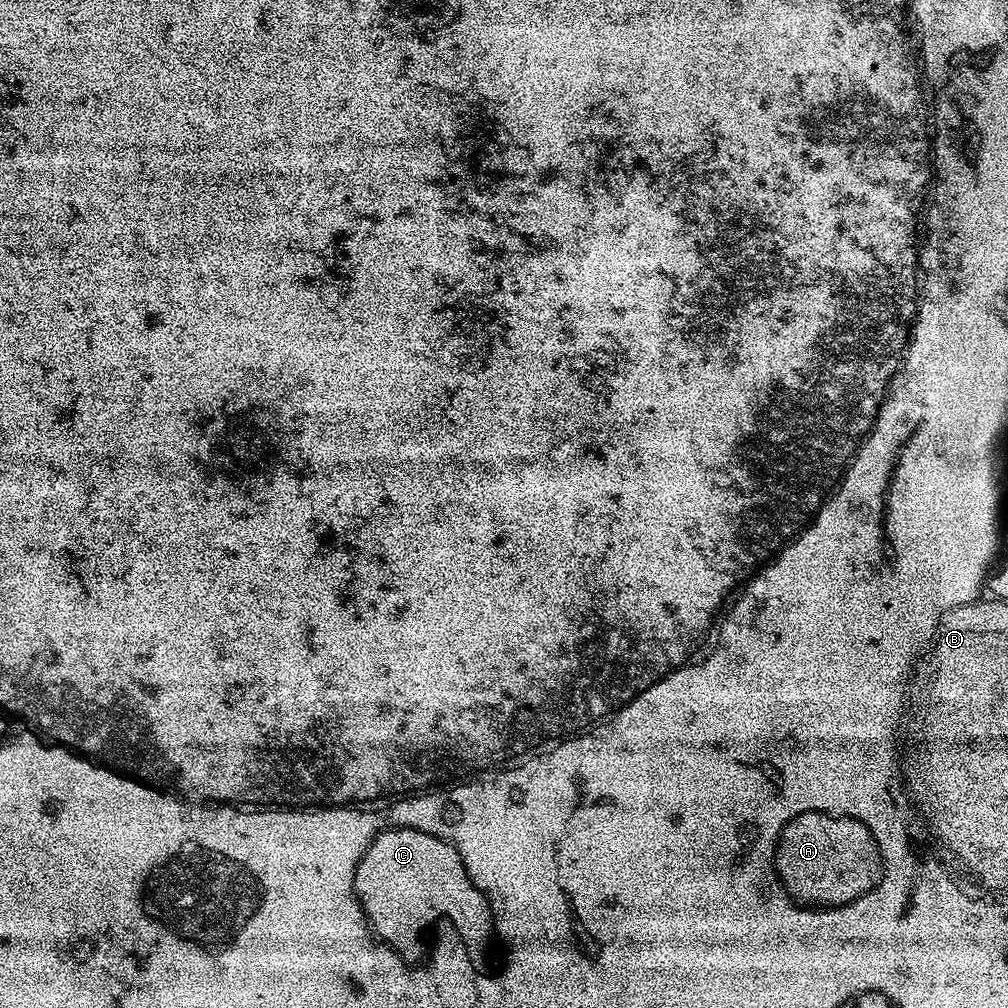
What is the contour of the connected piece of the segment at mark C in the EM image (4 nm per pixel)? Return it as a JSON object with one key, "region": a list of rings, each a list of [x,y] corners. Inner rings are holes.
{"region":[[[387,828],[380,832],[358,862],[354,886],[372,931],[409,962],[419,961],[424,952],[425,937],[416,936],[416,928],[417,932],[423,930],[430,917],[441,918],[447,912],[456,923],[455,935],[464,939],[463,947],[472,953],[473,961],[486,959],[492,940],[494,944],[488,899],[470,882],[456,847],[442,838],[434,838],[434,834],[422,834],[422,830],[413,828]],[[416,904],[428,904],[428,913],[416,916]]]}

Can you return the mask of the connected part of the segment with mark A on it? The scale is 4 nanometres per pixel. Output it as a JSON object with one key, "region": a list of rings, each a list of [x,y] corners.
{"region":[[[812,811],[800,814],[783,828],[777,840],[776,875],[789,899],[805,907],[832,907],[879,887],[884,860],[870,830],[857,819]]]}

